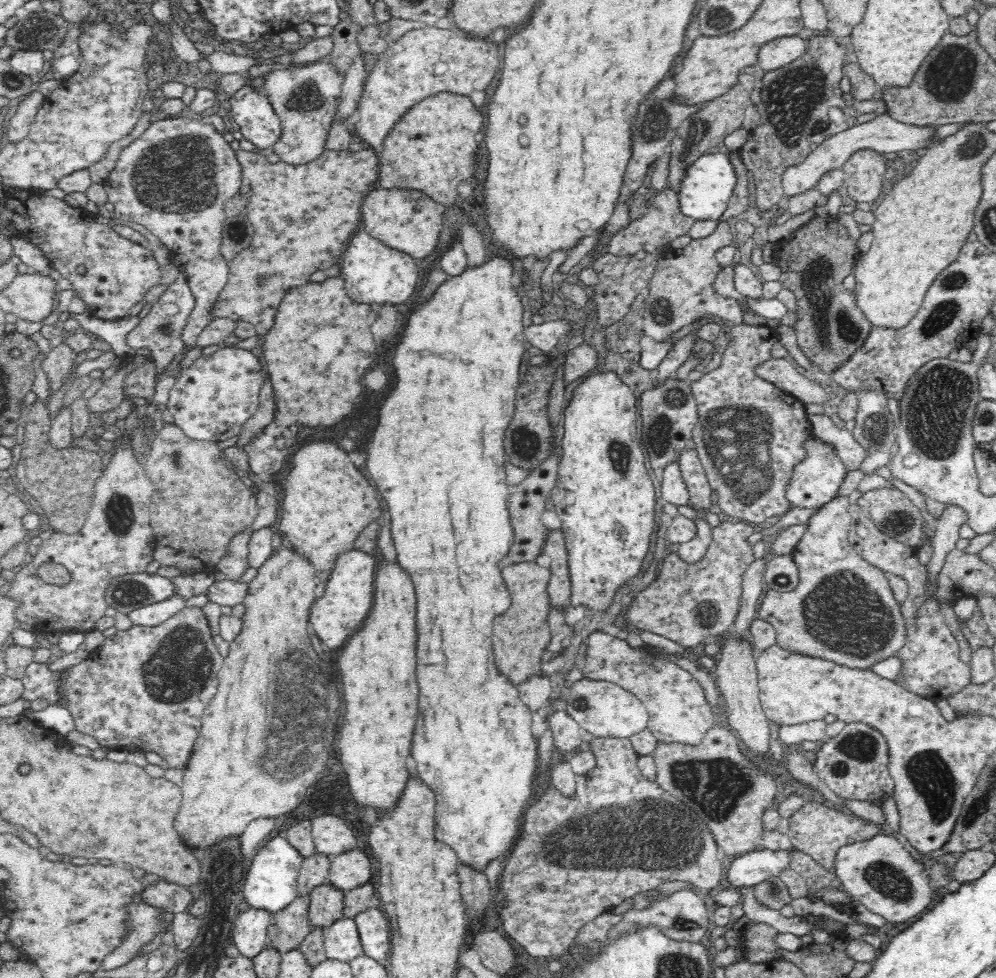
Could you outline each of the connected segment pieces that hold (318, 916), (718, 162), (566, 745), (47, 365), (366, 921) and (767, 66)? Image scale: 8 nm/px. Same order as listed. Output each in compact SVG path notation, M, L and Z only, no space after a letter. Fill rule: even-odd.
M322 884L309 894L309 921L313 928L330 928L343 917L343 892Z
M712 153L704 154L696 160L688 170L682 180L682 188L678 192L680 197L680 210L689 218L698 220L714 220L724 214L729 200L734 194L734 188L737 183L734 163L730 153Z
M566 710L556 711L548 718L547 723L552 730L553 744L558 754L572 755L582 746L580 726Z
M65 343L52 348L50 354L46 354L41 366L43 372L48 374L48 385L51 394L56 394L56 392L60 392L66 374L72 370L77 354ZM50 354L52 354L52 360L50 360Z
M371 907L357 914L353 921L357 926L363 952L374 960L384 960L388 956L391 928L381 907Z
M784 36L765 45L759 52L759 66L765 73L780 70L794 60L802 58L808 50L807 40L796 36Z

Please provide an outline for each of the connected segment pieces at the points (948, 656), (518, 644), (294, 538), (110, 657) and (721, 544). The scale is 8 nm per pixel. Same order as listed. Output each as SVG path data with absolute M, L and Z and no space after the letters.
M931 599L918 608L917 622L909 628L907 641L899 651L905 662L905 672L899 684L925 699L947 699L971 683L970 668L960 659L958 653L958 642L947 626L940 606Z
M536 562L508 564L502 570L502 578L512 596L512 608L496 620L494 628L494 660L500 674L504 674L512 684L522 684L530 676L542 676L542 654L551 640L549 614L551 600L548 586L551 570L540 567Z
M328 442L306 444L294 454L292 462L294 462L294 470L288 472L284 480L288 486L284 486L284 502L282 502L282 512L280 512L280 532L284 534L282 540L286 538L292 544L294 552L314 566L316 576L330 574L338 554L348 548L354 548L354 540L358 538L358 534L374 520L374 510L380 508L378 498L376 498L378 492L360 474L360 470L356 470L348 454L342 452L334 444L328 444Z
M184 608L165 624L156 627L132 626L126 631L118 631L91 652L92 662L84 675L76 676L76 679L72 678L76 668L52 672L48 663L32 662L21 678L23 697L28 701L44 698L49 706L68 710L76 732L92 736L105 750L152 751L164 758L171 768L184 768L201 733L202 712L207 710L210 700L217 694L219 669L224 664L224 657L213 643L208 621L201 610Z
M721 522L711 529L712 542L700 564L686 565L675 553L666 558L655 580L632 599L620 622L636 631L654 632L688 648L728 630L737 622L743 578L755 562L750 536L759 527L748 522Z

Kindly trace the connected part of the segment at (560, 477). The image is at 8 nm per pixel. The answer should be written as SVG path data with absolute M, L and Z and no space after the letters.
M614 371L598 372L580 382L564 410L562 455L557 470L557 483L549 497L564 531L571 575L569 606L586 606L606 612L616 592L640 576L644 560L650 552L652 534L656 532L656 488L644 464L644 446L636 435L636 398L632 389L620 381Z

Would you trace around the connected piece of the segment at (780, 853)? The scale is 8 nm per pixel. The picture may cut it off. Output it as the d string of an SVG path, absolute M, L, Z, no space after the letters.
M758 850L736 856L728 871L726 879L732 889L751 887L762 884L768 879L779 878L790 867L795 850Z

